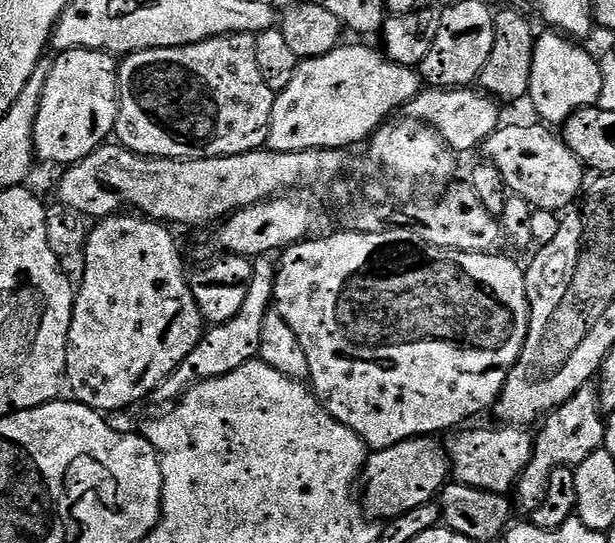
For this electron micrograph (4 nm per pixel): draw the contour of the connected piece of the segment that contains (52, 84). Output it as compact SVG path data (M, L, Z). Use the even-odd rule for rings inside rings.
M84 48L61 52L54 58L47 68L47 81L35 119L35 154L40 161L70 166L89 158L89 154L112 139L119 113L119 64L112 53Z

